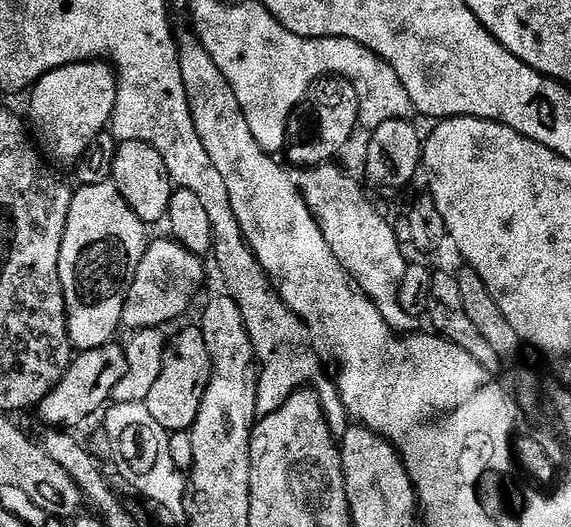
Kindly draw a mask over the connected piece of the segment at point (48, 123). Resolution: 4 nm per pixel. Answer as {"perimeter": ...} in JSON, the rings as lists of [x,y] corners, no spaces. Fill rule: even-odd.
{"perimeter":[[[105,60],[71,62],[39,78],[29,94],[30,110],[38,121],[43,140],[62,142],[63,148],[70,150],[71,159],[77,160],[86,145],[109,127],[118,95],[118,80],[114,67]]]}

